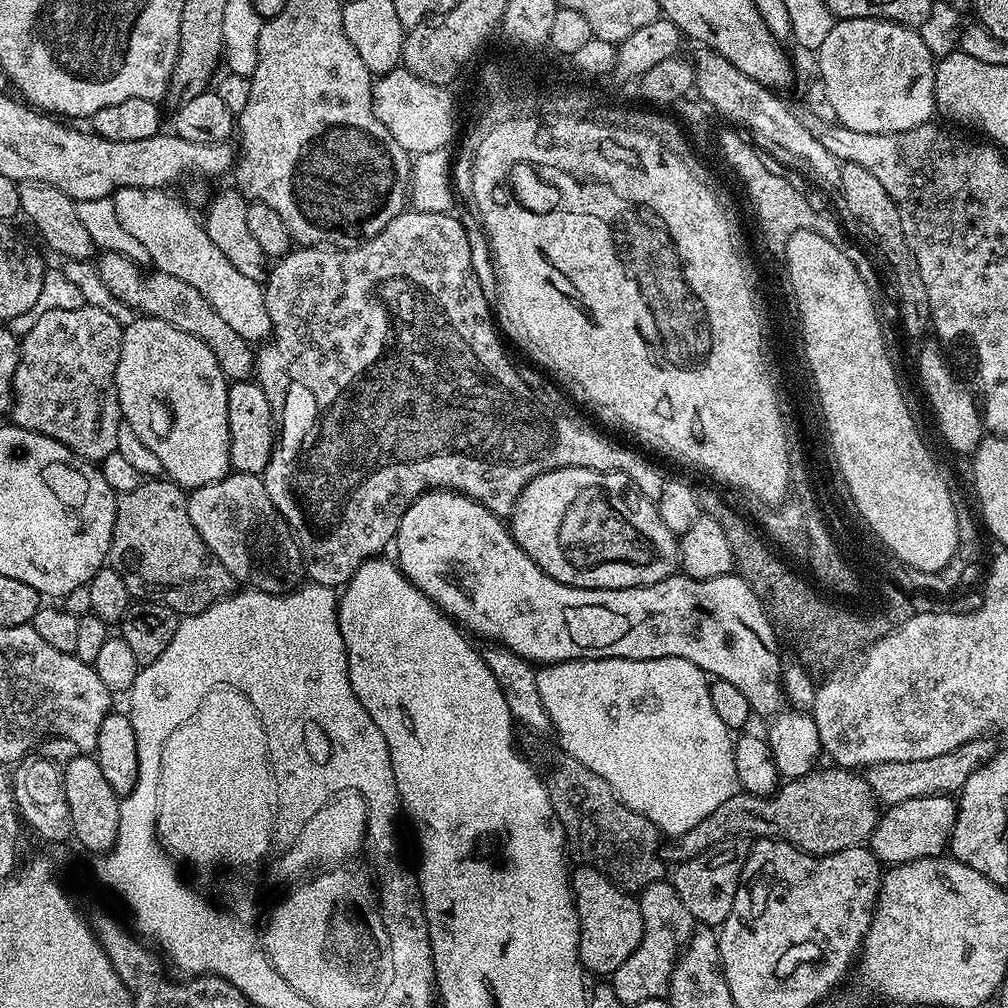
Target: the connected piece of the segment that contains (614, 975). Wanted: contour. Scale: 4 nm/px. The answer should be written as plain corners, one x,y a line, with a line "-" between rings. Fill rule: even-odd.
667,879
646,886
639,893
638,899
644,923
642,942
638,942
638,950
634,950
634,954
630,954
630,958
626,958
626,962
622,962
618,970
610,973
612,992
625,1006
667,997
676,960
694,931
690,910
686,910
682,898
678,898
678,890
674,890
674,886

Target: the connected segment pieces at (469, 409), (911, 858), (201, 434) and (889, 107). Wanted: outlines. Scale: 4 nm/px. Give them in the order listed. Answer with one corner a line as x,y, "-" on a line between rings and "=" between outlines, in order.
405,210
398,213
374,238
364,241
363,244
343,250
333,250
328,246
293,247
271,265
263,290
266,310
270,310
272,334
267,342
259,345
254,376
278,405
278,443
262,479
266,494
270,494
270,502
279,510
280,517
286,521
296,537
296,544
304,557
304,571
311,583
343,589
358,570
358,566
362,566
365,560
379,557
383,553
380,551
395,541
402,514
406,514
408,507
424,492
463,492
465,496
489,508
495,516
508,518
511,517
524,487
534,478
538,478
538,474
546,474
559,468
589,468
599,472
620,472
635,484
645,498
653,502
662,494
665,473
660,473
647,460
649,457
643,451
635,447
627,448
626,445
603,436
598,429
591,428
564,412
547,408
540,401
539,394
520,377
519,370
508,361
508,356
504,353
506,344
498,331
489,293
488,296
484,293
484,284
476,273
475,262
472,261
472,244
468,241
468,232
456,214
=
923,796
889,804
879,813
870,837
870,851
881,865
909,864
927,856
944,856
956,821
958,804
952,796
=
141,315
139,318
133,318
129,324
123,325
123,329
122,350
116,367
116,389
123,423
128,424
130,430
134,430
134,434
138,434
138,438
142,438
142,443
150,450
150,454
154,454
158,458
163,475
179,484
181,488
191,490
198,486
206,486
210,482
218,482
230,471
230,414
226,410
230,381
218,366
218,358
214,358
214,354
210,354
210,346
206,346
206,342
194,338
194,334
186,334
186,330
178,330
178,326
153,316
=
850,18
836,20
830,34
823,39
822,46
814,52
816,64
820,67
818,79
826,88
827,97
834,106
837,118
835,123
841,128
858,130
858,134
898,134
906,130
914,130
918,126
929,123
936,112
936,95
934,94
934,78
936,77
936,60
926,50
926,42
922,42
919,31
907,24
895,24
892,20
875,20
874,18

